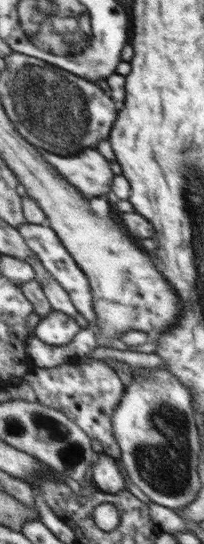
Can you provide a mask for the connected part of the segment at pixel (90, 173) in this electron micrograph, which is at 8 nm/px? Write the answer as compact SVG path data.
M87 148L71 158L49 154L47 150L39 150L39 153L87 199L111 192L112 178L115 175L109 167L109 161L97 149Z

